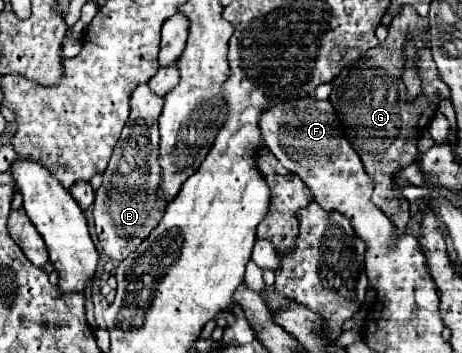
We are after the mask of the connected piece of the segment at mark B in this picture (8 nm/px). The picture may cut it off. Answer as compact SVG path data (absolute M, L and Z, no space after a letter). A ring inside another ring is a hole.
M139 83L135 87L131 95L129 119L103 173L103 185L95 193L95 231L103 247L103 253L115 261L123 261L131 251L135 251L163 217L163 211L155 209L155 189L159 187L157 119L163 109L163 103L163 97L153 93L149 83Z

